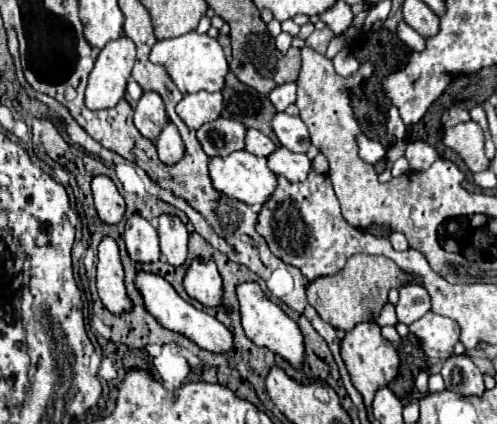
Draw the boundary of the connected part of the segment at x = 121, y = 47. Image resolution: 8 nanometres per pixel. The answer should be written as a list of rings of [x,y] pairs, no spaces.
[[[121,36],[109,42],[89,74],[85,104],[91,110],[113,108],[127,92],[127,80],[135,64],[135,44]]]

